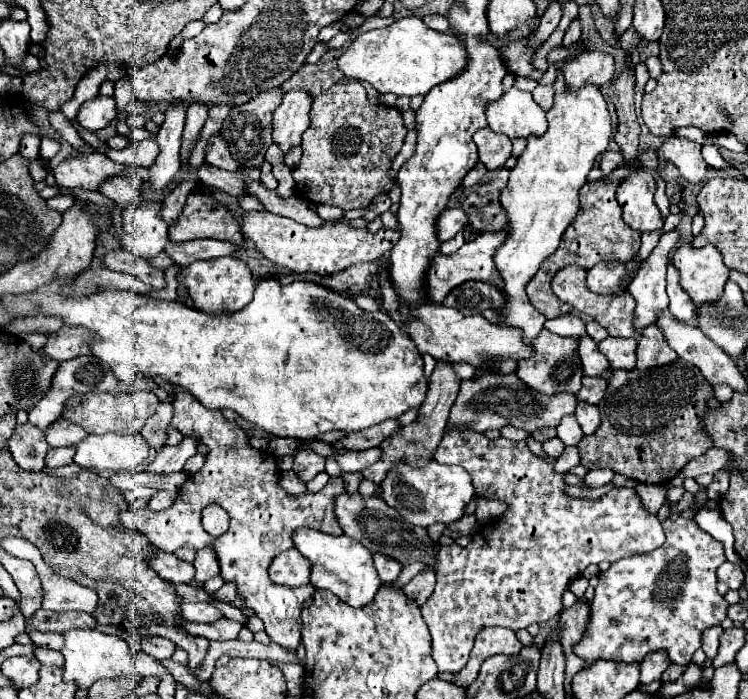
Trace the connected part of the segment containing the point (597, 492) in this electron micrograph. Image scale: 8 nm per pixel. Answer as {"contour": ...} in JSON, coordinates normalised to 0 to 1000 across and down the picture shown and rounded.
{"contour":[[[817,691],[809,694],[809,697],[801,697],[801,700],[779,700],[779,697],[763,697],[758,694],[758,705],[763,705],[763,711],[777,711],[777,714],[798,714],[798,711],[806,711],[809,705],[817,702]]]}

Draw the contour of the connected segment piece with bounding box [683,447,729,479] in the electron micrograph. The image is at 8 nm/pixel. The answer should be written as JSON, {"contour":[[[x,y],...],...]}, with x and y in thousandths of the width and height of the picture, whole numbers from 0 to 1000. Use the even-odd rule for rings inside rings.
{"contour":[[[948,642],[943,651],[924,658],[918,662],[918,668],[913,671],[916,682],[932,682],[943,677],[956,678],[959,674],[967,671],[975,662],[975,651],[967,642]]]}

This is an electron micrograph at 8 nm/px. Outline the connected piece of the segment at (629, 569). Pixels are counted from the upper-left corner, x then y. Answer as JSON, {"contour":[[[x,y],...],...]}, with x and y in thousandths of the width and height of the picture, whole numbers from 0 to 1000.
{"contour":[[[892,742],[886,748],[892,774],[873,791],[846,794],[817,805],[817,811],[801,820],[795,854],[790,860],[790,886],[779,914],[769,923],[769,937],[782,943],[782,957],[801,943],[857,948],[865,934],[886,928],[897,948],[921,951],[926,934],[937,926],[937,906],[953,894],[961,894],[972,883],[975,863],[959,848],[959,811],[969,803],[967,777],[940,763],[926,742]]]}

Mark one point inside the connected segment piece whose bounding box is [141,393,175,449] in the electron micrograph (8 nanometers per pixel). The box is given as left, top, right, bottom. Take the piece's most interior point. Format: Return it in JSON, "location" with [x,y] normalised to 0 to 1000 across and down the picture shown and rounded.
{"location":[206,617]}

